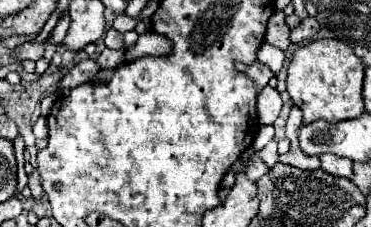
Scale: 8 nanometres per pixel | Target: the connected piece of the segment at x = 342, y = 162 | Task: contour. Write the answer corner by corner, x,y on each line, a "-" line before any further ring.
325,153
319,157
319,161
321,161
321,169
325,169
331,175
337,175
337,177
351,177
353,175
353,163
349,159

